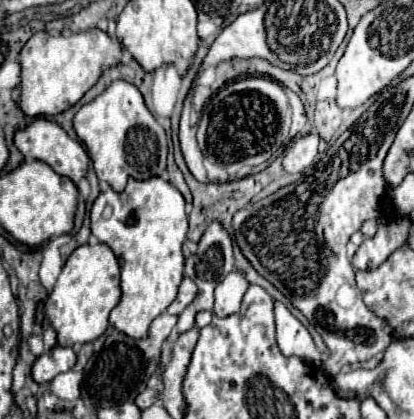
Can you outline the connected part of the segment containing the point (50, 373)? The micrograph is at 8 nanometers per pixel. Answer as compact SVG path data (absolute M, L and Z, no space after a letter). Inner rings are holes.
M56 345L36 359L36 363L32 365L32 379L36 383L52 381L56 375L72 369L74 365L76 365L76 353L72 351L72 347Z

